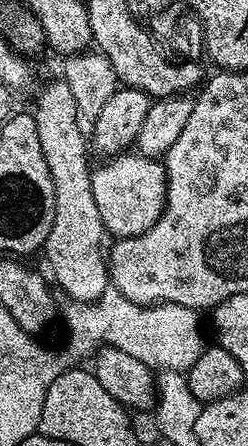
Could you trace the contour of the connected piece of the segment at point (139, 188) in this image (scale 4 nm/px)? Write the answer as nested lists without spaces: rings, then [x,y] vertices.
[[[116,153],[105,159],[108,160],[101,167],[98,165],[92,167],[94,201],[98,205],[98,213],[102,216],[105,232],[116,239],[146,233],[146,229],[155,225],[161,212],[164,211],[164,202],[168,195],[168,175],[164,172],[163,162],[159,158],[139,153]]]

